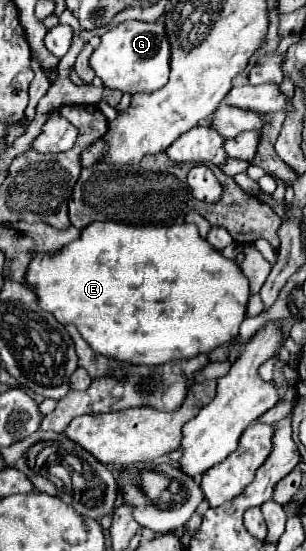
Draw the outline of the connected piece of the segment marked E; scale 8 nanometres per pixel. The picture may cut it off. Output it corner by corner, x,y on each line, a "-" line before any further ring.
95,221
91,225
87,225
79,239
71,241
69,245
65,245
63,249
55,251
55,253
33,253
27,271
25,271
25,281
27,285
31,285
35,289
37,295
37,303
43,311
51,313
61,325
75,325
81,333
81,337
91,345
93,351
121,361
121,363
131,363
131,365
163,365
167,361
173,359
189,359
195,357
199,353
211,353
215,347
231,341
237,331
241,321
245,319
245,307
247,307
247,299
249,299
249,285
247,285
247,277
243,277
243,273
239,273
237,263
231,259
225,259
217,249
213,249
205,239
199,237
197,227
195,225
161,225
161,227
139,227
139,225
123,225
123,223
111,223
111,221

